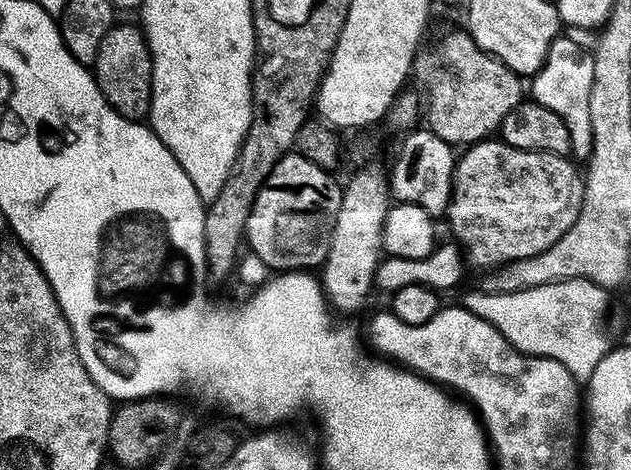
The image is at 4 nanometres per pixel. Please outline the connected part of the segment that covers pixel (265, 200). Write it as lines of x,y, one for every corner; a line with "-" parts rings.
290,152
271,168
271,176
259,188
259,196
255,196
255,204
251,204
251,216
247,216
244,241
252,253
263,260
273,272
301,272
306,268
320,267
331,248
332,232
335,220
338,219
342,193
342,183
333,179
334,175
319,164
307,160
300,152

